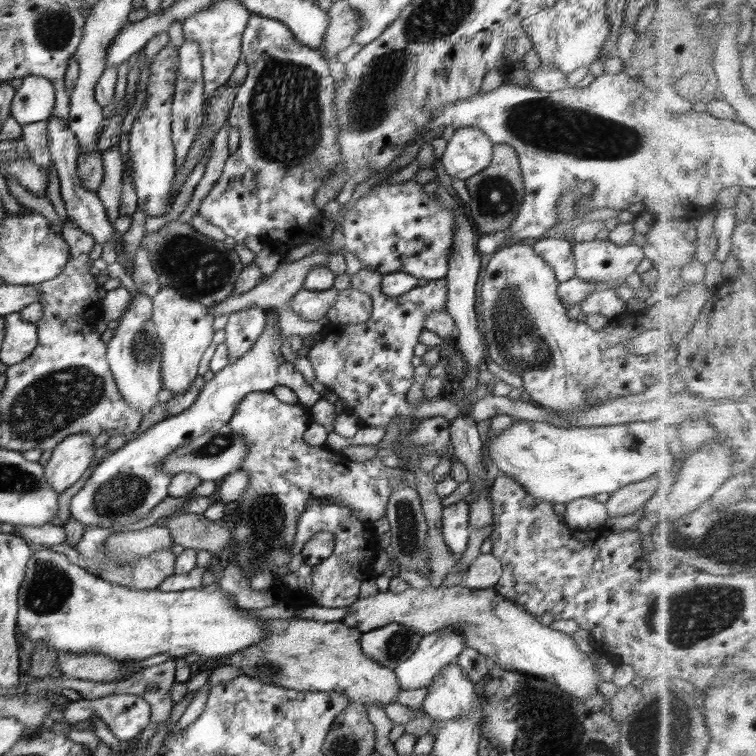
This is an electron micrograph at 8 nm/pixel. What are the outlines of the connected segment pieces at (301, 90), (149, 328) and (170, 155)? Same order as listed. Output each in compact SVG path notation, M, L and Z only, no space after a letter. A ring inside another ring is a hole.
M251 14L248 21L247 28L244 29L241 38L241 56L246 60L248 66L247 77L244 82L239 85L237 90L233 107L230 109L229 117L227 118L228 124L238 129L240 133L240 142L238 148L234 154L230 154L230 157L224 164L222 176L219 180L216 180L216 184L210 188L208 195L202 198L200 207L198 207L197 215L206 218L211 224L222 229L228 237L234 238L236 243L242 243L248 236L258 236L264 243L271 244L272 242L280 242L286 246L296 248L300 244L308 243L311 238L319 237L318 228L320 228L320 222L325 218L320 216L322 211L316 208L314 204L314 195L320 188L326 175L330 171L334 171L338 167L338 163L342 161L342 154L340 154L340 146L336 144L336 137L339 132L339 122L337 114L335 113L335 88L336 80L330 75L330 69L328 69L328 60L324 58L322 52L312 50L306 45L302 44L295 38L293 32L280 20L270 18L268 16L260 16L259 14Z
M140 292L132 296L129 309L118 318L116 333L107 344L106 358L121 397L132 407L146 416L159 402L159 392L163 389L161 379L161 342L152 322L153 298Z
M169 42L152 59L150 64L150 76L146 88L146 107L140 116L134 119L129 130L131 178L137 195L137 209L144 210L147 218L166 216L175 199L172 199L174 188L175 149L171 138L171 104L175 91L175 71L178 51Z

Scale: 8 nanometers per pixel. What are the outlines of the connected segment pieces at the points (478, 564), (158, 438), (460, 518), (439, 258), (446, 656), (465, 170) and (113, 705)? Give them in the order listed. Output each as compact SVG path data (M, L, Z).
M480 553L467 568L464 586L469 589L494 588L502 576L502 561L492 553Z
M267 313L265 329L254 346L239 359L229 362L216 372L210 381L206 381L196 400L184 412L166 417L138 436L132 435L132 440L128 438L124 446L108 455L94 469L78 493L72 496L70 518L78 520L87 530L93 526L108 528L130 525L150 516L154 506L169 495L168 485L172 476L161 467L168 453L191 438L227 426L245 394L268 392L276 386L288 386L306 408L316 404L324 395L313 390L302 373L282 357L280 347L283 340L285 338L280 335L277 313Z
M461 500L443 508L441 535L445 545L455 555L462 555L468 544L472 528L469 526L469 504Z
M389 175L382 176L382 181L362 196L354 204L352 211L346 212L344 222L341 223L344 235L342 245L360 259L362 269L374 270L382 276L406 272L418 280L424 279L429 282L445 278L449 256L455 244L454 210L444 210L434 195L422 190L422 185L418 184L416 178L406 184L386 184L384 180L387 177Z
M452 628L423 636L412 657L393 670L399 686L408 692L427 688L440 671L457 663L466 648L462 634Z
M472 127L456 129L452 139L441 144L440 162L450 177L466 181L491 164L494 146L481 130Z
M114 694L104 696L100 700L86 700L81 699L78 702L68 701L61 707L58 707L64 718L66 718L66 726L75 724L76 722L92 718L97 716L110 728L112 734L118 738L118 740L131 740L138 739L140 734L151 722L151 707L148 702L137 696L136 694Z

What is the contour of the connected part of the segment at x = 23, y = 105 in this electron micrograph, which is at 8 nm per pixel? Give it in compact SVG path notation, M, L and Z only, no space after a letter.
M28 75L15 90L11 102L11 114L18 124L25 125L46 121L55 105L53 82L42 76Z

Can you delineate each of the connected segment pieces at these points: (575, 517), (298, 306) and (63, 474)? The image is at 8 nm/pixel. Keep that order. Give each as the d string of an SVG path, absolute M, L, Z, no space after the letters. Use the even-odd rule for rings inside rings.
M579 498L568 502L563 514L563 521L571 529L580 531L605 528L609 517L604 503L592 498Z
M336 288L322 292L303 289L292 297L290 306L302 320L320 320L327 316L340 292Z
M88 433L71 434L53 448L52 456L44 467L46 480L49 485L58 493L70 488L80 476L86 472L94 460L96 447L94 446L95 436Z

